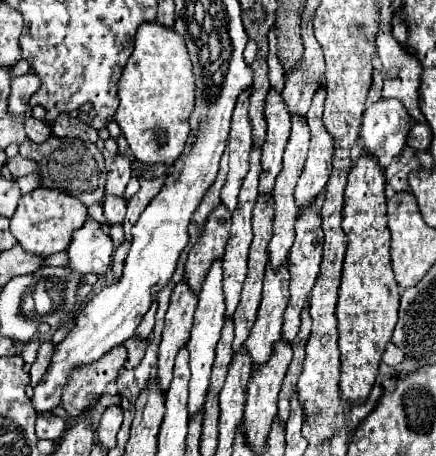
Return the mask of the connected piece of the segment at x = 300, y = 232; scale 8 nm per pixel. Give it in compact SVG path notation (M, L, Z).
M313 204L299 218L301 220L297 220L297 224L295 224L295 230L297 230L295 244L293 244L291 254L289 254L289 274L291 274L289 292L291 292L291 298L289 298L289 304L287 304L287 310L285 310L285 324L283 324L283 340L285 342L293 342L295 336L297 336L297 330L299 330L299 324L301 324L301 310L303 310L307 298L309 298L311 288L315 286L315 280L317 280L317 274L319 274L319 264L321 264L321 252L323 252L323 232L321 232L319 206Z

